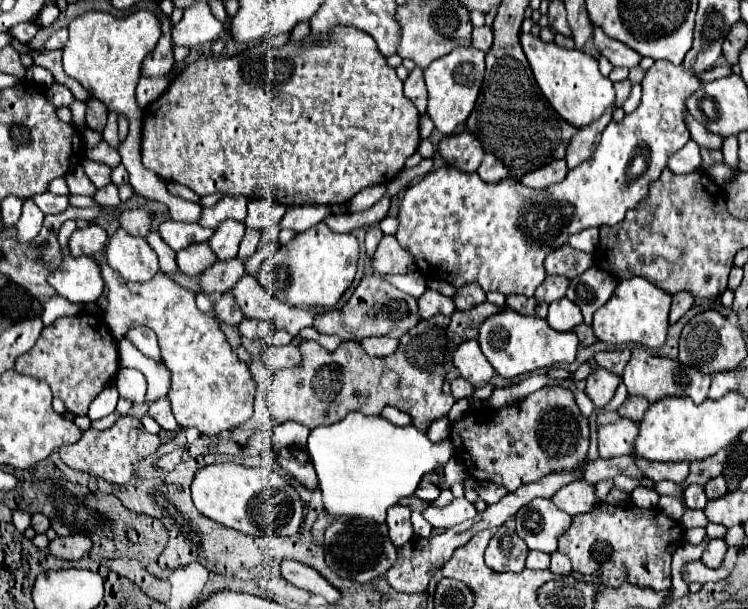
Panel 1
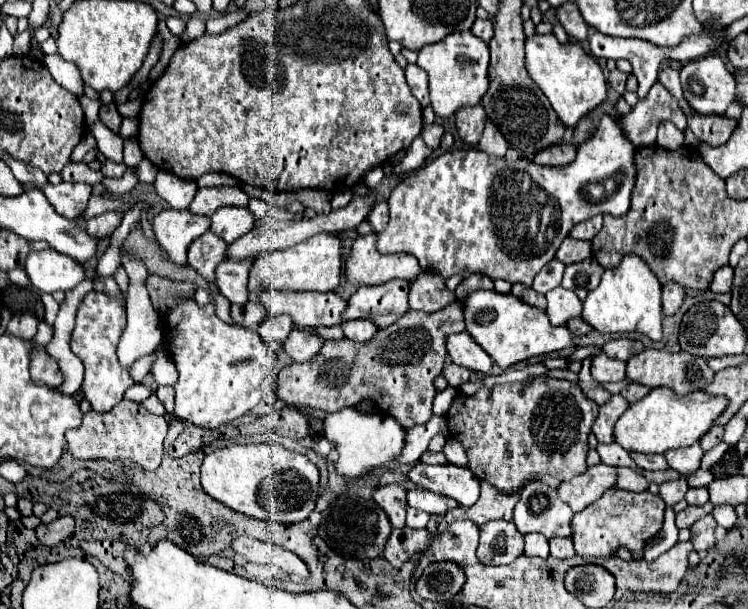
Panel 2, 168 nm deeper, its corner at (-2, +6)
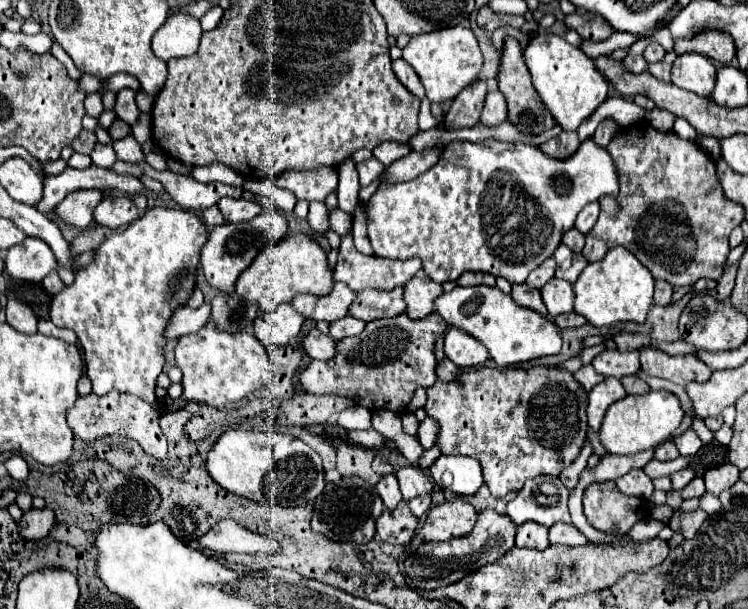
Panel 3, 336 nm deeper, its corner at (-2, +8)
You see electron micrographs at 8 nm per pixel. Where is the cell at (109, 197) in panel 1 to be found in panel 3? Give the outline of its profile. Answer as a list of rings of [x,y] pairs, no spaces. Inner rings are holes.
[[[98,143],[94,147],[94,151],[90,153],[94,165],[100,165],[100,167],[112,167],[116,163],[116,155],[114,155],[114,149],[110,145],[102,145]]]

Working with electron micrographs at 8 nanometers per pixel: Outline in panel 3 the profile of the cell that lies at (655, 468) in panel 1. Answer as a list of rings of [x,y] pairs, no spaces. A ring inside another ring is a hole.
[[[686,429],[682,435],[674,437],[672,441],[676,443],[676,447],[678,447],[680,455],[694,455],[694,453],[698,453],[698,449],[702,447],[700,437],[698,437],[692,429]]]

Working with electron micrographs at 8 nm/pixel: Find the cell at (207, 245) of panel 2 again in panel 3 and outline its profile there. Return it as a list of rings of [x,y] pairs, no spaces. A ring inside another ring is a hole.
[[[210,207],[208,211],[204,211],[204,225],[206,225],[208,233],[210,233],[212,227],[216,227],[216,225],[224,225],[224,217],[222,217],[222,213],[218,211],[218,207]]]

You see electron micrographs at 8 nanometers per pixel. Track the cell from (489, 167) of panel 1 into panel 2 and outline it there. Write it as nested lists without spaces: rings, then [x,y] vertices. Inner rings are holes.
[[[486,121],[482,139],[478,141],[478,149],[488,153],[488,155],[494,155],[494,157],[504,157],[504,153],[508,149],[508,143],[506,143],[506,139],[502,137],[502,133],[498,131],[498,127],[492,121]]]

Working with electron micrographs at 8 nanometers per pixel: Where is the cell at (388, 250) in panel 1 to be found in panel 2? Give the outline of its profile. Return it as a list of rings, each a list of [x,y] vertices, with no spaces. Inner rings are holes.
[[[364,235],[352,243],[344,261],[344,277],[348,283],[380,285],[390,279],[414,281],[422,273],[416,257],[410,257],[408,253],[380,255],[374,251],[376,239],[378,235]]]

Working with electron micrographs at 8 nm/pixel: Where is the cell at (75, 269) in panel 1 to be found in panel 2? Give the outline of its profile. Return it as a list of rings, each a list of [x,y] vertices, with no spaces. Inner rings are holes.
[[[54,249],[30,251],[24,263],[24,273],[32,287],[44,293],[54,293],[58,289],[68,291],[76,283],[84,281],[82,265]]]

